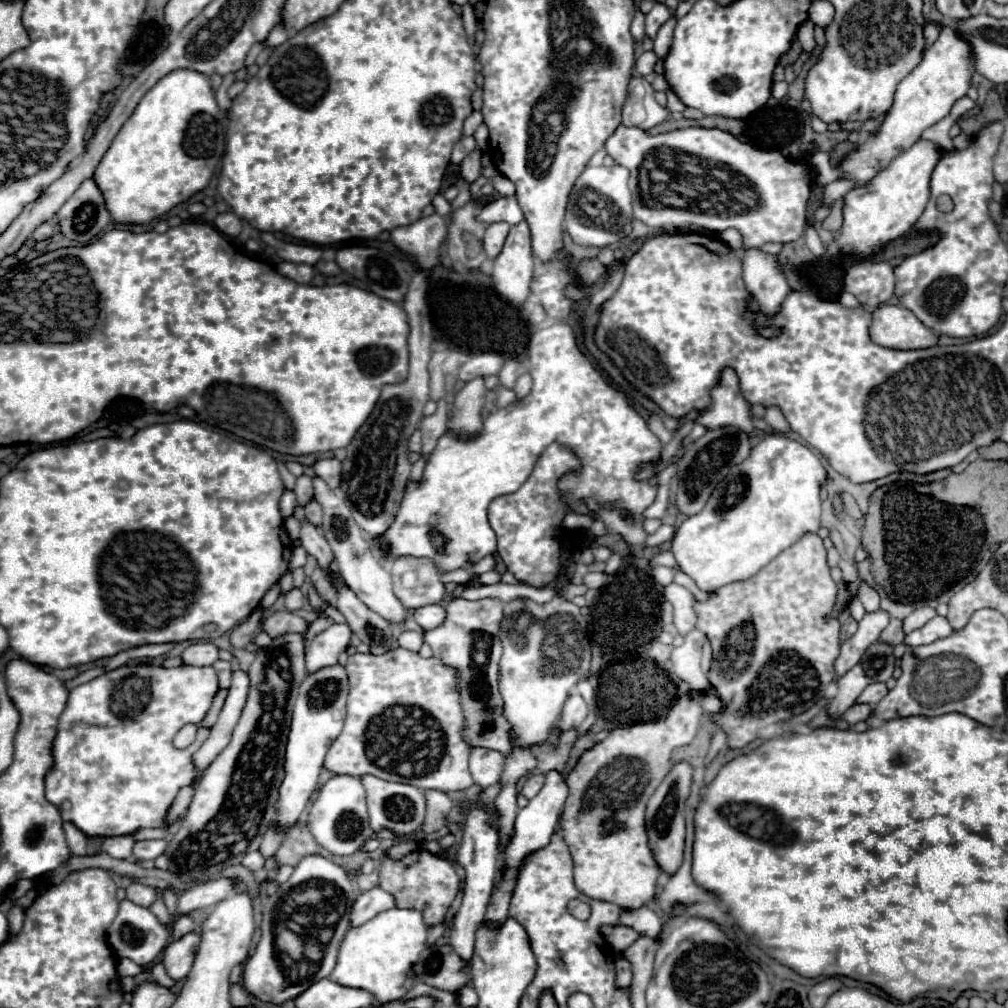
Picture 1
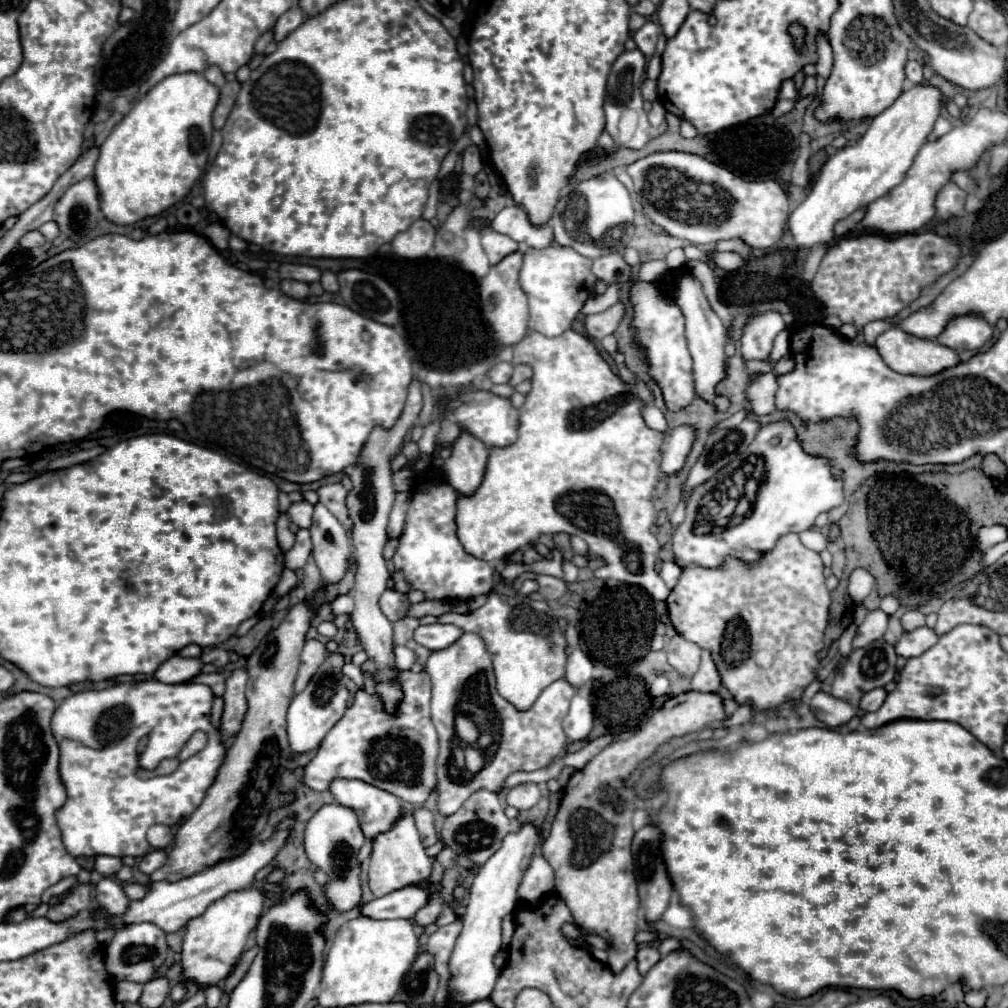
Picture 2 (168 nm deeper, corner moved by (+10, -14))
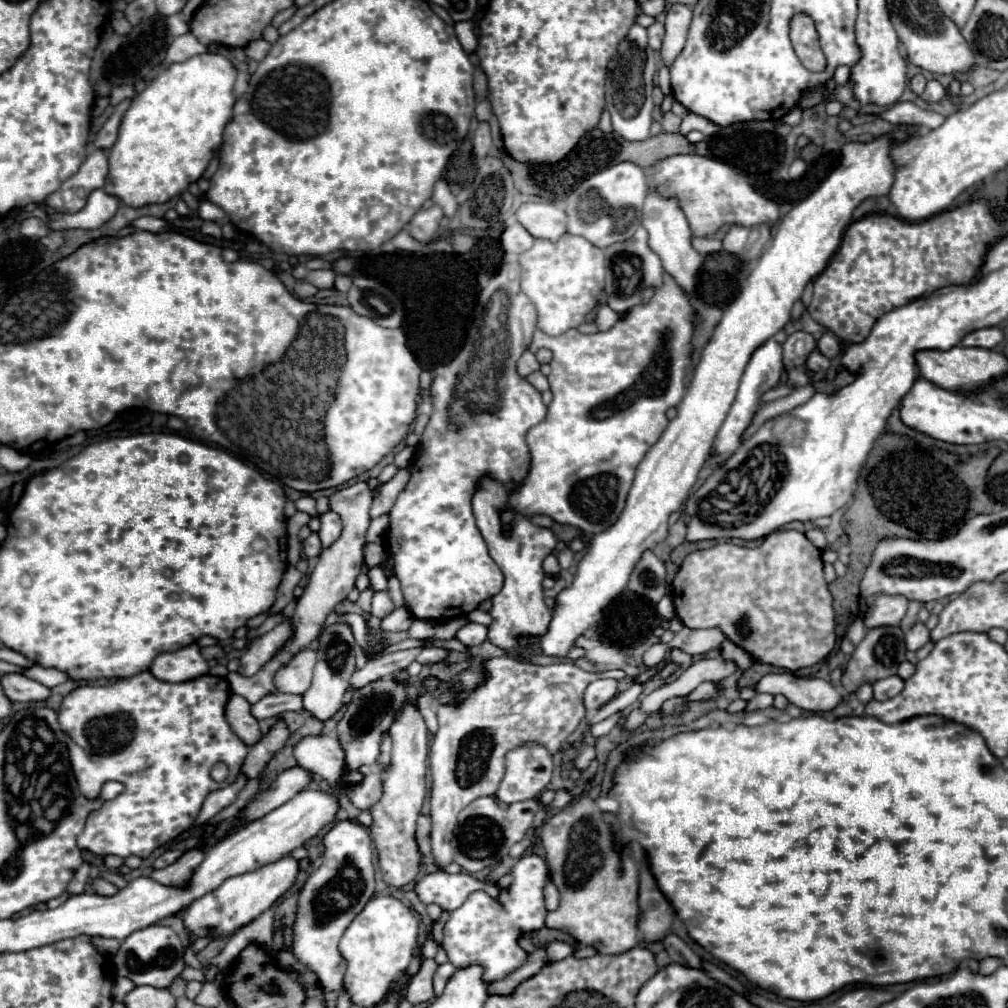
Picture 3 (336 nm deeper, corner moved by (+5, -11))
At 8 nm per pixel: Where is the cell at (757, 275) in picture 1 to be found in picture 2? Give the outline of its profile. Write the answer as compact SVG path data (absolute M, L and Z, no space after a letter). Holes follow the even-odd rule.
M767 310L759 316L753 316L741 334L741 354L745 360L767 360L773 338L785 328L785 322L779 312Z

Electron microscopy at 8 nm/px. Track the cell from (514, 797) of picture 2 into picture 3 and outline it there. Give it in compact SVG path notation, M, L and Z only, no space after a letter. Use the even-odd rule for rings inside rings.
M526 743L506 753L506 773L500 781L496 799L504 803L538 799L552 777L552 755L544 745Z

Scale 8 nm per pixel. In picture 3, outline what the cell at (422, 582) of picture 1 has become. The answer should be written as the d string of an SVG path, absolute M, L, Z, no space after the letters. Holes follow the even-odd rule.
M376 591L372 597L372 615L378 619L384 619L386 615L390 615L394 611L394 605L388 597L386 591Z

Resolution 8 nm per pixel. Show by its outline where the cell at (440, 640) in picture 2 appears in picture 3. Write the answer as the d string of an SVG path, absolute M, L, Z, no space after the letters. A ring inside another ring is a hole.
M468 623L468 625L464 625L464 627L458 631L456 637L458 637L464 645L474 647L474 645L482 645L482 643L488 639L486 633L488 633L488 627L486 627L486 625Z

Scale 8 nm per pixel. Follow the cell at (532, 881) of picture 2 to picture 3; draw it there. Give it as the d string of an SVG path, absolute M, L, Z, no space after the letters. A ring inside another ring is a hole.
M524 855L510 869L512 885L500 889L498 897L490 897L486 891L474 891L462 907L450 913L444 929L442 947L448 953L448 961L458 969L480 965L484 967L482 979L486 983L504 979L516 971L528 957L528 953L518 945L524 933L538 931L544 927L546 907L544 907L544 885L548 883L548 865L538 855Z

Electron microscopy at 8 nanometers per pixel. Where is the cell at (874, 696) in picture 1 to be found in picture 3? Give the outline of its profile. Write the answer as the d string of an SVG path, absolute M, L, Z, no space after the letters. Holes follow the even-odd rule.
M898 675L876 681L874 683L874 699L884 701L884 699L890 699L890 697L896 697L902 691L902 687L904 687L904 681Z

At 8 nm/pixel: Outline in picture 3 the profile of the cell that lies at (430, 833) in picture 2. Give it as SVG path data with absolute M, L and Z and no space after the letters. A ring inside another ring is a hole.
M420 815L416 823L416 843L422 855L430 853L430 817Z

